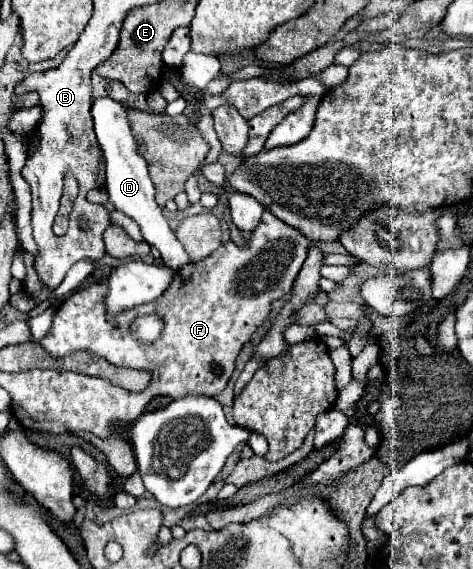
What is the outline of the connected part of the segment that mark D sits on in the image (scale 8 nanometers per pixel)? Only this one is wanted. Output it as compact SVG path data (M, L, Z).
M107 96L105 98L93 98L91 100L91 116L93 116L93 124L95 124L97 142L99 142L101 150L105 152L105 158L107 158L107 186L105 186L105 190L109 194L109 202L115 206L115 210L127 214L131 220L137 222L143 238L161 252L165 266L169 266L173 270L181 270L181 266L189 264L191 260L185 254L183 246L177 242L177 238L175 238L173 230L169 228L161 208L155 202L155 186L151 182L147 164L139 156L137 144L131 136L129 122L127 122L127 108L121 106L119 102L107 98Z

